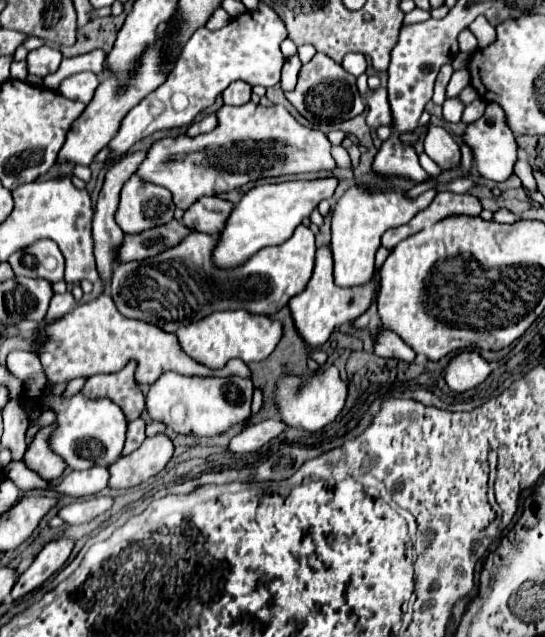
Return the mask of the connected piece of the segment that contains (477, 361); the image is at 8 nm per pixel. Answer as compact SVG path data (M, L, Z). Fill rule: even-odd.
M462 351L448 363L446 383L452 391L464 393L486 381L490 371L490 363L478 351Z

